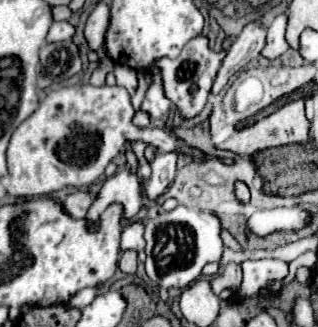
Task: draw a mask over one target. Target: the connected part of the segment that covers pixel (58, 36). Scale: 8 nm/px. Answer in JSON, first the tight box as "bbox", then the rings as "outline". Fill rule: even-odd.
{"bbox":[47,22,75,42],"outline":[[[53,22],[53,26],[49,28],[49,34],[47,34],[47,42],[69,40],[73,34],[75,34],[75,28],[69,22]]]}

